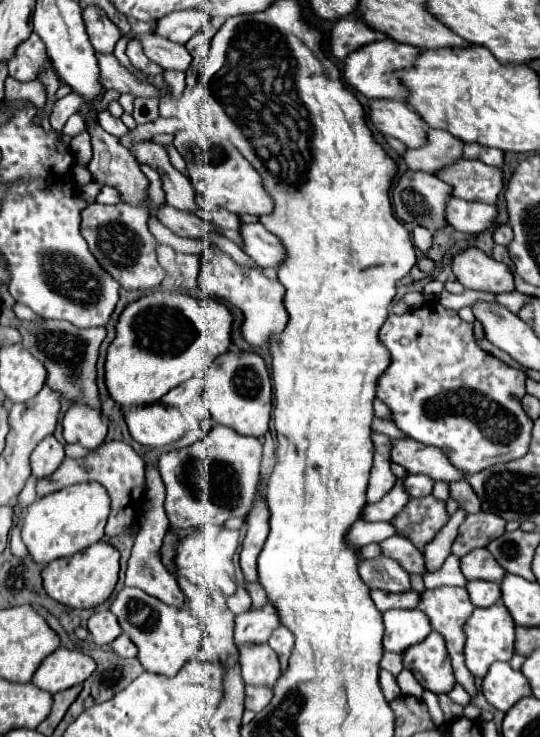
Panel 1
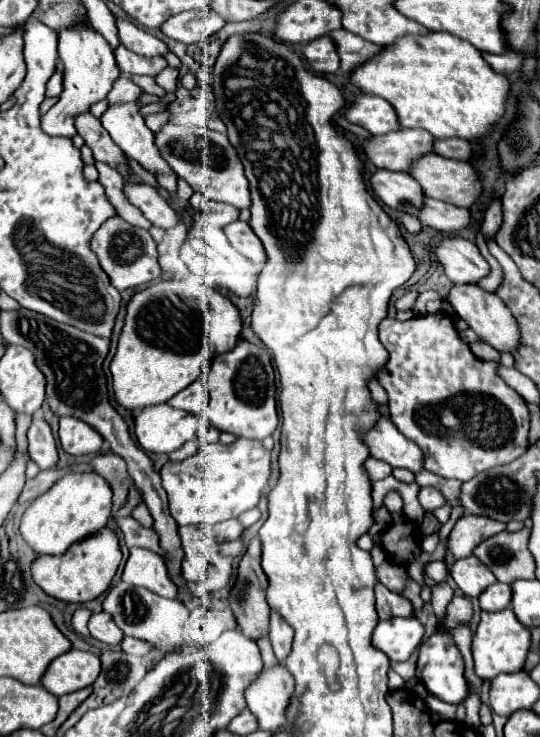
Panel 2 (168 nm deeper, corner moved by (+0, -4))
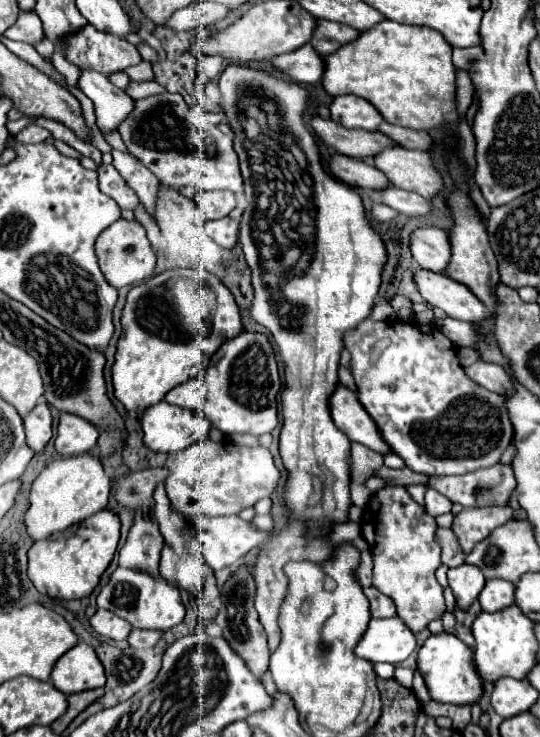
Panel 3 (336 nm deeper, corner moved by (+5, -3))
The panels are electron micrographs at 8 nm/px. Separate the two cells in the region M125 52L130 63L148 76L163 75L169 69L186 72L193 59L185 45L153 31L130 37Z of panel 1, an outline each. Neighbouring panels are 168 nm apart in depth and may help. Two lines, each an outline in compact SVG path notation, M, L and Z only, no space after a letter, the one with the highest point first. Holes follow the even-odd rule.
M153 31L140 33L135 39L142 45L142 50L149 61L157 63L163 71L170 69L186 72L188 70L193 57L185 45L165 39Z
M130 37L128 44L126 46L126 56L130 60L130 63L141 72L144 72L148 76L158 76L163 75L163 70L157 63L149 61L147 55L145 55L144 50L142 50L142 45L137 41L137 39Z

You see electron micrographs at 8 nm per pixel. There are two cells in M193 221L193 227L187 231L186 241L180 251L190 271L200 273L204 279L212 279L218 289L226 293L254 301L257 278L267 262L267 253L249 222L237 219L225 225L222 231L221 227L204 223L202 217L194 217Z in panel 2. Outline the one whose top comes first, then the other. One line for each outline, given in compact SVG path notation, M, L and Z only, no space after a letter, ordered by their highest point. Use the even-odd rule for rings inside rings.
M194 217L193 227L187 231L186 241L183 244L182 259L190 267L190 271L200 273L204 279L212 279L218 289L226 291L240 298L255 300L257 278L263 266L249 261L244 255L236 252L229 244L224 231L213 224L204 223L202 217Z
M240 219L229 223L224 227L224 233L229 244L232 244L236 252L241 253L249 261L265 265L267 262L267 253L265 253L264 245L261 244L260 238L253 232L249 222L244 222Z

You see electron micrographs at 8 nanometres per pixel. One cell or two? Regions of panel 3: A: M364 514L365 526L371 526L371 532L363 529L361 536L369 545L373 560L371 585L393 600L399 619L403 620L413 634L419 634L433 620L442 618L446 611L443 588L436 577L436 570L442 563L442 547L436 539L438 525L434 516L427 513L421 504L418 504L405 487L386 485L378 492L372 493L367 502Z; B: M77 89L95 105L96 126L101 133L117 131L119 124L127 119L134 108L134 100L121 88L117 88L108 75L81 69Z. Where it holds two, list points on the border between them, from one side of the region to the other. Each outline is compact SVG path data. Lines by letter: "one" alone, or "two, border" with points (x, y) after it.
A: one
B: one

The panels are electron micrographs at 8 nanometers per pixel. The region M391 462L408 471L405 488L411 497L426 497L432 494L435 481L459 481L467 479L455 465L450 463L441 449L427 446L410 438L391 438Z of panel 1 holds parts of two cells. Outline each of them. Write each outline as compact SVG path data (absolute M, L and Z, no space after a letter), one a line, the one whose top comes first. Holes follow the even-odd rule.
M391 438L391 462L401 465L408 474L422 474L431 477L434 481L459 481L459 478L467 479L455 465L450 463L441 449L427 446L420 441L410 438Z
M408 474L405 476L405 488L411 497L426 497L432 494L434 479L422 474Z

